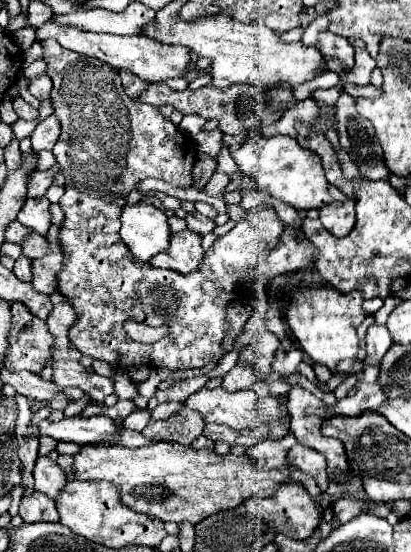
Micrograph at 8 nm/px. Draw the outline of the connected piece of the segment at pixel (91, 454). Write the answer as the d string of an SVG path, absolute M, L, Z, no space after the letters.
M157 442L143 448L121 448L121 446L83 446L79 454L73 456L73 476L77 480L107 480L121 490L121 502L133 512L159 518L163 522L189 522L199 524L207 516L239 506L251 496L271 496L277 484L283 482L279 470L263 470L259 464L251 462L249 456L217 456L213 450L193 450L191 446L181 446L177 442Z

